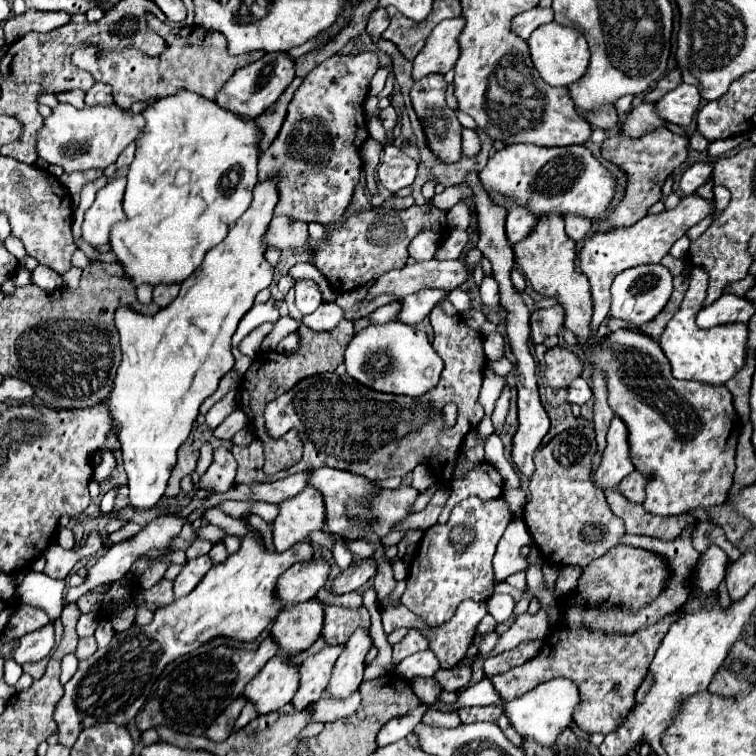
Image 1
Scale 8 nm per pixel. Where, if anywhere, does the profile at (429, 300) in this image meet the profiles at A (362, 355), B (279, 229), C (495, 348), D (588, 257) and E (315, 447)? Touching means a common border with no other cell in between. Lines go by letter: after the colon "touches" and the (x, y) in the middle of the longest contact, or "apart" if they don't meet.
A: touches (403, 322)
B: apart
C: apart
D: apart
E: touches (433, 308)

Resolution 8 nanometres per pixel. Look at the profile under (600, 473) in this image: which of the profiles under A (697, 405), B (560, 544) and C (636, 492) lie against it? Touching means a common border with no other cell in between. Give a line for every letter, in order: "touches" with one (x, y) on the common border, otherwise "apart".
A: touches (627, 440)
B: touches (594, 485)
C: touches (624, 477)

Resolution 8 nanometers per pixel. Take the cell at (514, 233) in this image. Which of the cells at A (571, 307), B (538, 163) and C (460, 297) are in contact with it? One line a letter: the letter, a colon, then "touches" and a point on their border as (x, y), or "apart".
A: touches (528, 233)
B: touches (514, 201)
C: apart

